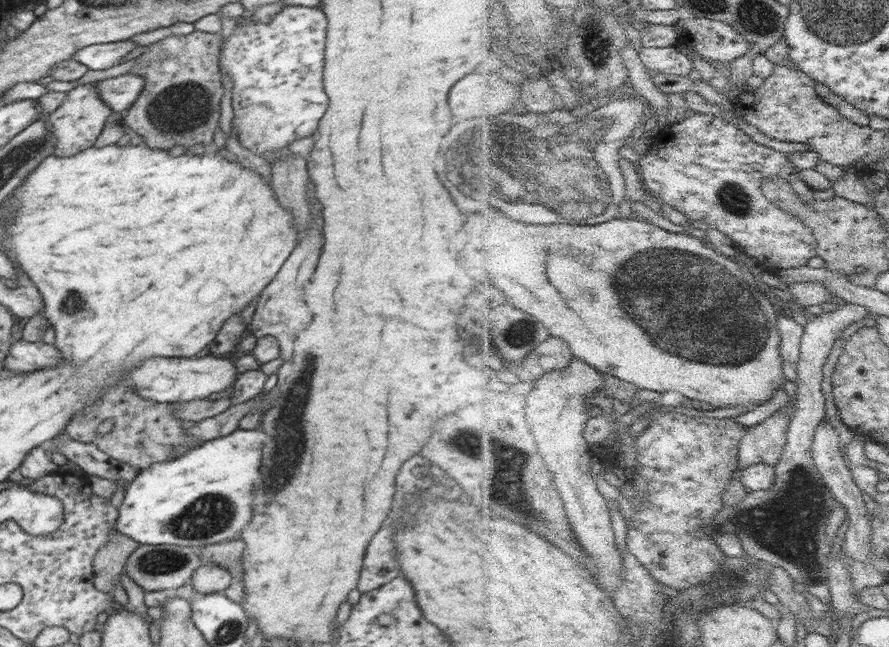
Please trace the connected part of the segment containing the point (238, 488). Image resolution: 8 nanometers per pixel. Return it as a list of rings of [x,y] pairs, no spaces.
[[[258,427],[238,429],[201,443],[178,458],[140,470],[126,484],[117,529],[140,545],[176,545],[197,549],[239,538],[252,518],[252,490],[262,466],[268,435]]]

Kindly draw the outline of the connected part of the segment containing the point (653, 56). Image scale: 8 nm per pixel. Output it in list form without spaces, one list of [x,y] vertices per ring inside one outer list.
[[[666,46],[664,48],[641,48],[642,60],[646,63],[651,74],[676,74],[680,76],[688,76],[690,72],[694,72],[694,62],[692,57],[678,50],[678,46]]]

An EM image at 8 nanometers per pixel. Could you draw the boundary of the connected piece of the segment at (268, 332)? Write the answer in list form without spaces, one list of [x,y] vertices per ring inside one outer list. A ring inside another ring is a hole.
[[[309,180],[306,190],[309,200],[312,200],[312,216],[314,216],[314,228],[310,228],[308,236],[296,246],[296,250],[290,253],[288,260],[282,265],[274,276],[274,280],[262,290],[257,303],[257,307],[252,317],[252,321],[248,324],[247,331],[254,334],[258,339],[263,336],[274,337],[279,342],[281,358],[291,360],[293,358],[293,346],[296,337],[300,332],[306,330],[310,326],[312,313],[306,305],[306,286],[311,282],[314,268],[318,264],[318,256],[320,256],[320,248],[324,244],[322,238],[322,214],[320,214],[320,204],[314,196],[313,182]]]

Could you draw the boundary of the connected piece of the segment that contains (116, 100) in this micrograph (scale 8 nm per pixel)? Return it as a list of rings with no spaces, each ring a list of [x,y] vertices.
[[[126,73],[98,81],[97,89],[99,90],[99,97],[111,111],[124,113],[134,105],[134,101],[145,85],[145,77]]]

